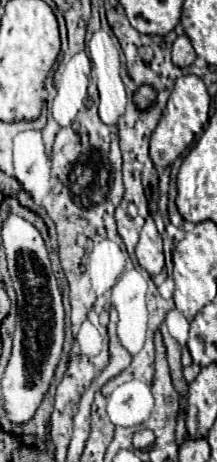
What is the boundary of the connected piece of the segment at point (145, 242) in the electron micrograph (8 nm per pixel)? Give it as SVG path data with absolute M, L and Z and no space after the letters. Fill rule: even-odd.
M150 216L140 232L140 240L136 244L136 258L140 266L150 274L156 276L164 268L164 254L162 254L162 236L156 230L154 218Z

